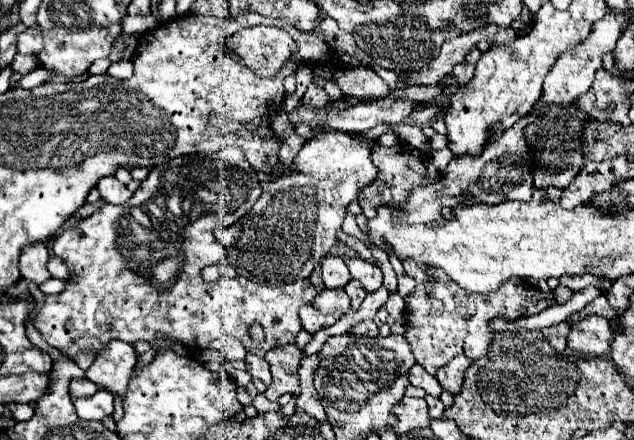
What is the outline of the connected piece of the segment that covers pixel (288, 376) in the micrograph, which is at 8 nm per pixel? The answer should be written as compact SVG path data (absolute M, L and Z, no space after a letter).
M296 344L276 346L264 356L270 364L272 384L266 390L268 400L278 400L282 394L298 394L298 368L304 358L304 352Z

